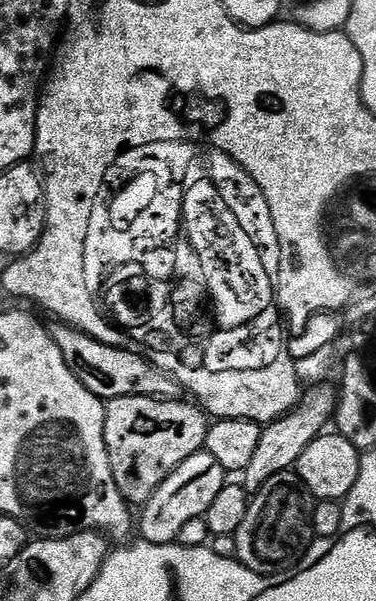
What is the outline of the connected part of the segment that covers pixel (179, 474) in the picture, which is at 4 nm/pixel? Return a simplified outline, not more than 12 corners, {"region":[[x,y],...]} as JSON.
{"region":[[206,450],[184,461],[141,508],[147,543],[172,543],[201,519],[228,472]]}

